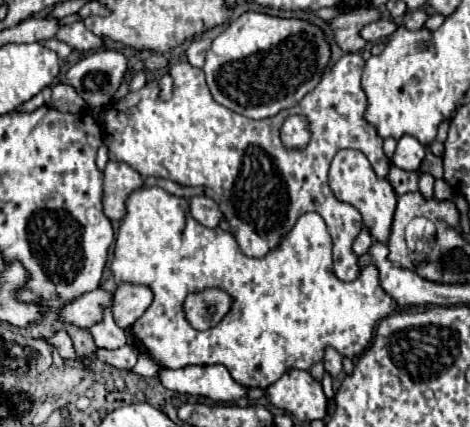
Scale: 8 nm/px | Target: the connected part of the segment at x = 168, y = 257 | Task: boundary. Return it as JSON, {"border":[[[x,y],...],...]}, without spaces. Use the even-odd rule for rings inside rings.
{"border":[[[143,186],[143,188],[135,190],[135,192],[129,196],[129,200],[127,200],[127,216],[121,220],[121,228],[119,228],[117,242],[115,242],[115,258],[113,258],[113,264],[111,264],[111,272],[113,272],[113,278],[117,280],[117,284],[121,284],[121,282],[147,284],[147,286],[153,290],[153,294],[155,294],[153,304],[151,304],[151,306],[145,310],[145,314],[133,324],[133,334],[141,340],[143,348],[147,348],[147,352],[149,352],[161,366],[165,366],[165,368],[185,368],[185,366],[191,366],[191,364],[223,364],[223,366],[227,366],[227,370],[231,372],[231,376],[233,376],[235,380],[239,380],[239,382],[241,382],[243,386],[247,386],[247,388],[255,388],[255,386],[267,388],[267,386],[271,386],[273,382],[277,382],[285,372],[295,370],[295,368],[299,368],[299,370],[309,370],[311,364],[315,364],[315,362],[319,362],[319,360],[323,358],[323,350],[325,350],[327,346],[333,346],[341,356],[349,356],[349,358],[359,356],[359,354],[367,348],[367,344],[371,342],[375,326],[377,326],[383,318],[387,318],[391,312],[395,312],[395,308],[397,308],[397,302],[381,288],[381,284],[379,284],[379,270],[377,270],[377,266],[375,266],[375,262],[373,262],[373,258],[371,258],[369,254],[363,254],[363,256],[359,258],[359,276],[357,276],[353,282],[341,282],[341,280],[335,278],[335,274],[331,272],[331,236],[329,236],[329,232],[327,232],[325,222],[321,220],[321,216],[319,216],[317,212],[307,212],[307,214],[303,214],[303,216],[295,222],[295,226],[291,228],[291,232],[283,234],[281,244],[275,246],[273,250],[269,250],[263,258],[249,258],[249,256],[245,256],[245,254],[239,250],[239,244],[237,244],[237,240],[233,238],[233,234],[223,232],[220,227],[215,229],[201,225],[189,214],[189,202],[187,202],[185,198],[177,198],[177,196],[169,194],[167,190],[163,190],[163,188],[159,188],[159,186],[153,186],[153,188]],[[181,212],[185,214],[185,230],[183,230],[183,232],[181,232]],[[213,286],[215,286],[215,288],[223,288],[225,292],[229,292],[231,298],[233,298],[233,306],[231,306],[231,312],[223,318],[223,322],[221,322],[219,326],[215,326],[215,328],[211,328],[211,330],[205,330],[205,332],[199,332],[199,330],[191,328],[191,324],[187,324],[187,320],[185,320],[185,316],[183,316],[183,300],[185,300],[185,296],[191,294],[191,292],[199,292],[199,290],[213,288]]]}

